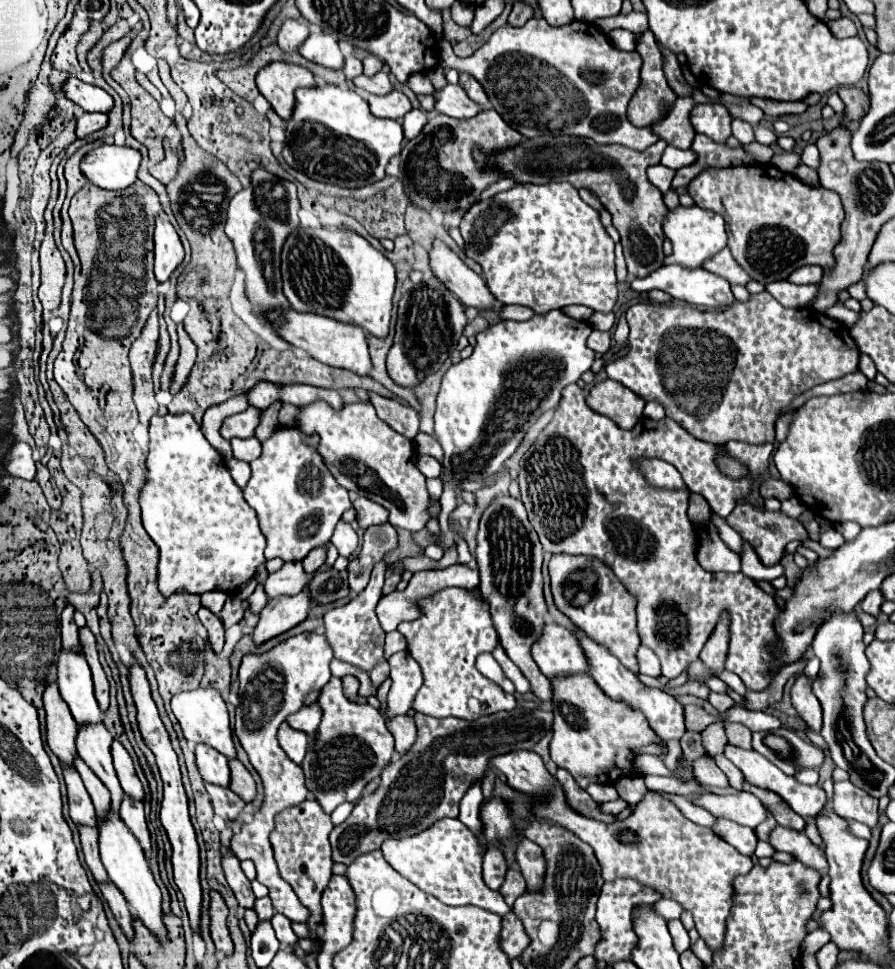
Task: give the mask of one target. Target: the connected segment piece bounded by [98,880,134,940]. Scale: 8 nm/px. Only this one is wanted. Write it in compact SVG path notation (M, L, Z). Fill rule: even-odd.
M110 880L104 882L104 884L98 884L98 886L100 886L102 896L104 896L106 902L110 904L110 910L114 912L120 928L124 930L124 934L128 936L128 940L132 940L132 938L134 938L134 930L130 928L130 912L128 912L124 894L122 894L122 892L116 888L116 884L112 884Z

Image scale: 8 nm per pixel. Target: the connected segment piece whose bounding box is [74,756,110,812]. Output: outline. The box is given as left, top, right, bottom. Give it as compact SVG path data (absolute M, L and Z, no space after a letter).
M80 756L76 758L74 766L76 766L76 770L80 772L80 776L82 776L82 780L84 780L84 786L86 786L86 790L88 790L92 802L94 802L96 812L98 812L98 810L104 810L104 806L110 804L110 792L108 792L108 788L106 788L106 786L100 782L100 778L84 764L84 760L82 760Z

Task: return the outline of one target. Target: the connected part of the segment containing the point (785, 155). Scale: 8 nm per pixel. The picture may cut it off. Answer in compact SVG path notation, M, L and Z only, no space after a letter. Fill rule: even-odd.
M782 152L782 154L774 154L770 158L770 164L776 166L778 170L786 172L786 174L792 174L796 170L796 166L800 164L800 156L796 152Z

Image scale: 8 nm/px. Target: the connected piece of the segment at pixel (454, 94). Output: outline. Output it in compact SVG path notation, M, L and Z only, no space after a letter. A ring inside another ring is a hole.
M448 84L442 92L436 92L436 110L452 118L472 118L484 108L472 102L460 84Z

